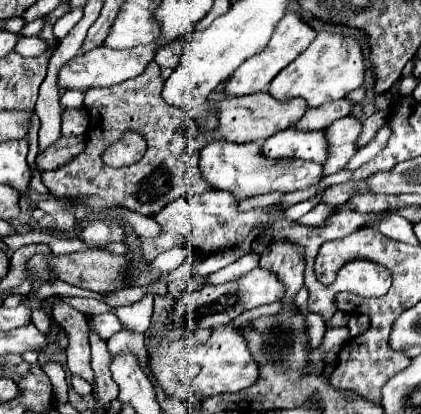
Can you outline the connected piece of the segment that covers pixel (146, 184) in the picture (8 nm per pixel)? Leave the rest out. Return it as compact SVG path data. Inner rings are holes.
M151 60L145 72L133 80L109 88L87 90L87 148L69 164L51 172L43 172L43 182L51 190L51 194L69 198L83 196L83 200L91 206L125 206L133 212L151 216L183 194L211 192L213 186L209 182L203 182L199 170L199 154L187 154L187 138L197 134L195 124L189 122L187 112L179 110L179 106L167 106L167 102L163 102L161 92L163 78L155 60ZM125 132L139 132L147 140L145 156L139 162L123 168L103 164L103 152L111 144L121 140Z

